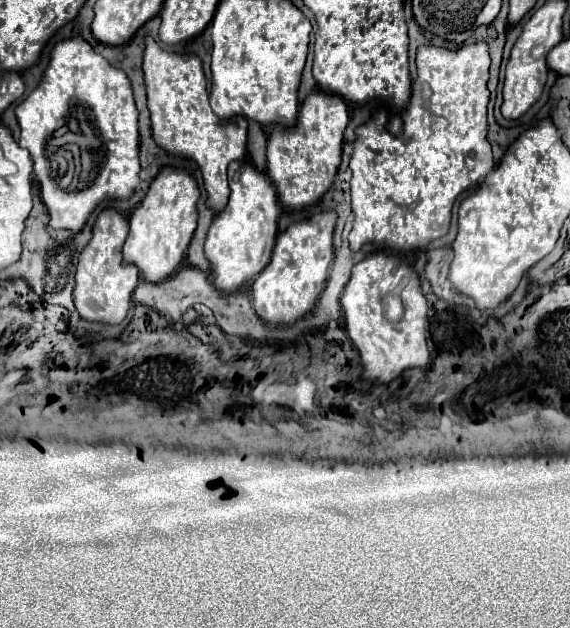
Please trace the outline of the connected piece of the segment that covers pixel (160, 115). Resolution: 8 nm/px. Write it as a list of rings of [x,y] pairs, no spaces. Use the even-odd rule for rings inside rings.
[[[151,35],[145,37],[143,77],[147,89],[147,107],[151,111],[151,131],[159,147],[173,155],[197,161],[207,191],[207,205],[213,211],[225,209],[229,201],[227,165],[245,157],[247,121],[243,117],[219,119],[209,107],[207,81],[197,55],[181,55],[161,49]]]

